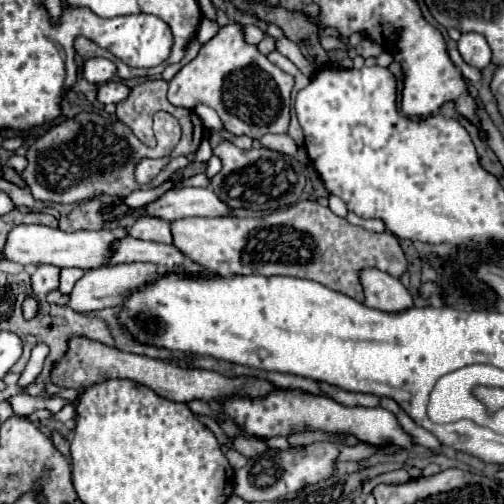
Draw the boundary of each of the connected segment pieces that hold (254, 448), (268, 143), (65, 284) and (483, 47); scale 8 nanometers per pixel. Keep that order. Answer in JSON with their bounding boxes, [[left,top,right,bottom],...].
[[235,438,267,458],[261,134,297,156],[59,268,85,294],[459,32,491,68]]

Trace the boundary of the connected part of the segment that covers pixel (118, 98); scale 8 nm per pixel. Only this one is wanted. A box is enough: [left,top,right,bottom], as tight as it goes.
[97,82,131,104]

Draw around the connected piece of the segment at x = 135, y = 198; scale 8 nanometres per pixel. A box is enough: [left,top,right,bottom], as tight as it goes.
[123,182,175,208]

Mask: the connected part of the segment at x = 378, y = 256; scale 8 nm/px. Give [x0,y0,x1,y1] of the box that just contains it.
[171,200,407,302]

